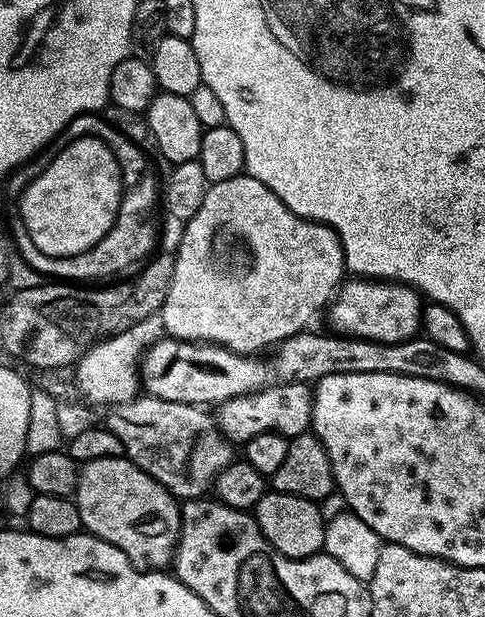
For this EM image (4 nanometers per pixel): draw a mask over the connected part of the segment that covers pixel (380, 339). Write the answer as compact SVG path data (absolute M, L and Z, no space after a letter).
M351 277L338 288L329 304L331 323L336 332L353 339L378 343L404 343L420 334L424 300L413 287L377 279Z

